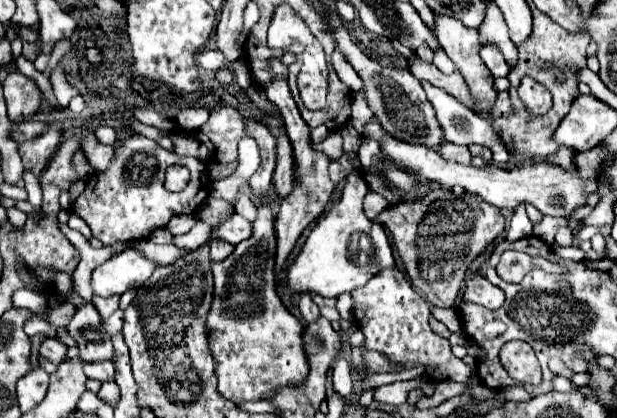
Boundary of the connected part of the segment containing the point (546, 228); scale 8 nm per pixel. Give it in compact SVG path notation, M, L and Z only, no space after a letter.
M544 217L540 223L534 223L534 237L542 237L542 241L552 243L556 227L569 226L569 221L563 217Z

